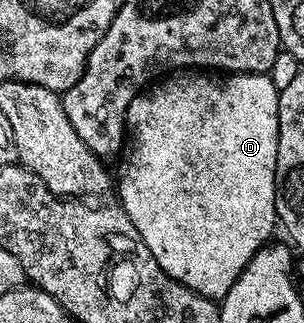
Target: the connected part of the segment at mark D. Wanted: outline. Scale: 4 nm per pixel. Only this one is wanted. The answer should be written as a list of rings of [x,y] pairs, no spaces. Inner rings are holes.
[[[186,69],[181,73],[170,73],[165,77],[159,78],[153,85],[147,86],[138,92],[138,96],[132,101],[132,105],[128,105],[128,113],[126,114],[126,134],[128,136],[128,146],[125,148],[124,156],[126,160],[122,163],[122,176],[117,176],[116,191],[118,187],[117,202],[128,213],[128,217],[132,221],[132,225],[136,225],[136,233],[140,233],[140,237],[144,237],[144,245],[148,245],[148,249],[152,253],[152,257],[156,257],[156,261],[160,265],[160,269],[164,269],[164,273],[168,273],[168,277],[172,277],[176,281],[180,281],[180,285],[184,285],[188,289],[192,289],[196,293],[200,293],[206,299],[221,301],[228,293],[228,289],[232,289],[232,285],[240,277],[240,273],[248,265],[248,261],[252,261],[252,257],[261,247],[267,246],[271,242],[274,227],[276,231],[276,216],[278,210],[274,202],[276,201],[276,153],[278,152],[278,93],[279,90],[271,81],[269,74],[248,73],[247,71],[239,71],[237,73],[207,73],[202,69]]]

